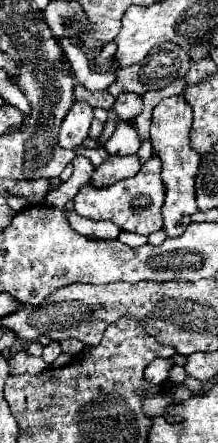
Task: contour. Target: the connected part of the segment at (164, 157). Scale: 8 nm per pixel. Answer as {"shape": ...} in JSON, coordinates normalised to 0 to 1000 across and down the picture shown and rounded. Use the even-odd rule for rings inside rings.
{"shape":[[[839,217],[748,221],[711,244],[693,262],[693,325],[720,339],[720,352],[748,370],[748,415],[757,415],[757,460],[748,460],[748,519],[766,533],[821,533],[876,501],[876,488],[904,479],[894,456],[894,397],[913,379],[913,348],[894,348],[867,330],[867,298],[876,298],[876,266],[885,253],[858,239]]]}

